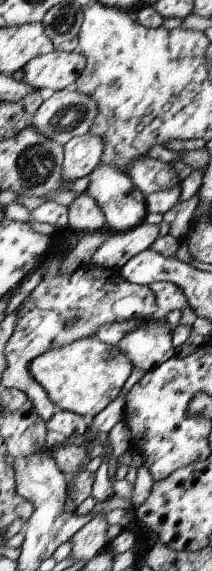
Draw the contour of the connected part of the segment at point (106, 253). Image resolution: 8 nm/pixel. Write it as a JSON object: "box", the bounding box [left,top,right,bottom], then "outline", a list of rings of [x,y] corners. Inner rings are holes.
{"box":[91,222,160,268],"outline":[[[146,222],[126,233],[108,231],[108,239],[92,255],[91,262],[100,268],[121,268],[131,257],[148,250],[158,239],[160,224]]]}

